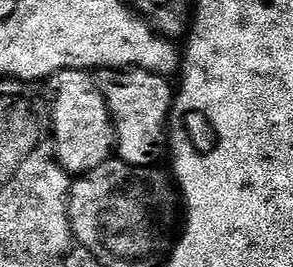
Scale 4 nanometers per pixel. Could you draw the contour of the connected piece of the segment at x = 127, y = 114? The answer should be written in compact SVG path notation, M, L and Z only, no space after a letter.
M102 69L95 80L113 116L115 153L128 165L149 167L154 164L157 152L162 152L167 141L169 113L173 109L174 86L168 76L146 69Z

